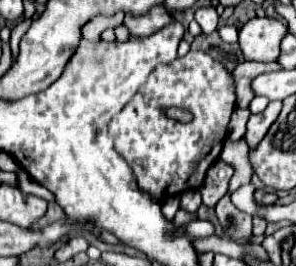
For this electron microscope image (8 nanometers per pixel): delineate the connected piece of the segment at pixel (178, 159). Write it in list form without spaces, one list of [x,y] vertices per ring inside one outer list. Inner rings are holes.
[[[189,52],[183,58],[177,58],[169,66],[157,66],[153,74],[149,74],[147,82],[139,88],[133,100],[109,122],[109,136],[115,142],[115,150],[125,156],[129,166],[133,168],[137,182],[143,190],[149,190],[157,202],[163,202],[169,196],[183,194],[185,190],[199,188],[205,180],[209,166],[219,158],[229,116],[235,108],[235,92],[231,74],[223,68],[221,62],[213,60],[205,52]],[[169,108],[181,108],[191,112],[191,122],[179,122],[167,116]]]

